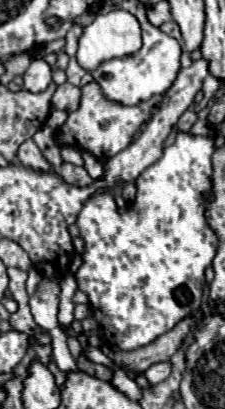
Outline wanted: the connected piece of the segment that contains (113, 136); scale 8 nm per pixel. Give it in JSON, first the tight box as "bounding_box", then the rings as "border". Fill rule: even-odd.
{"bounding_box":[55,81,159,163],"border":[[[91,81],[89,85],[83,87],[79,109],[69,113],[67,123],[59,131],[55,131],[57,141],[59,141],[59,145],[77,145],[79,149],[95,155],[97,161],[105,163],[107,159],[115,157],[119,151],[123,151],[133,141],[139,127],[151,117],[151,109],[159,103],[157,97],[159,95],[155,95],[147,103],[139,103],[135,107],[119,107],[117,103],[107,103],[107,99],[103,99],[103,93],[99,91],[99,85],[95,81]]]}

